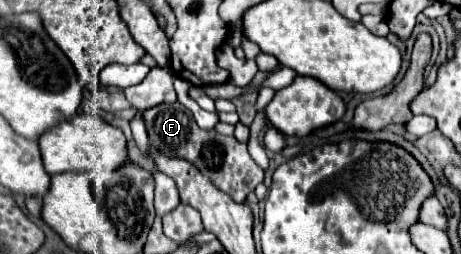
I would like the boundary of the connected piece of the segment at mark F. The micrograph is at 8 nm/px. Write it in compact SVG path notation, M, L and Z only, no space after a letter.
M180 102L154 106L142 112L144 124L152 148L160 150L168 158L184 158L192 162L204 176L212 178L212 184L230 194L234 202L244 202L246 196L264 180L264 170L248 154L248 144L238 142L234 136L222 136L214 130L202 130L188 108Z

